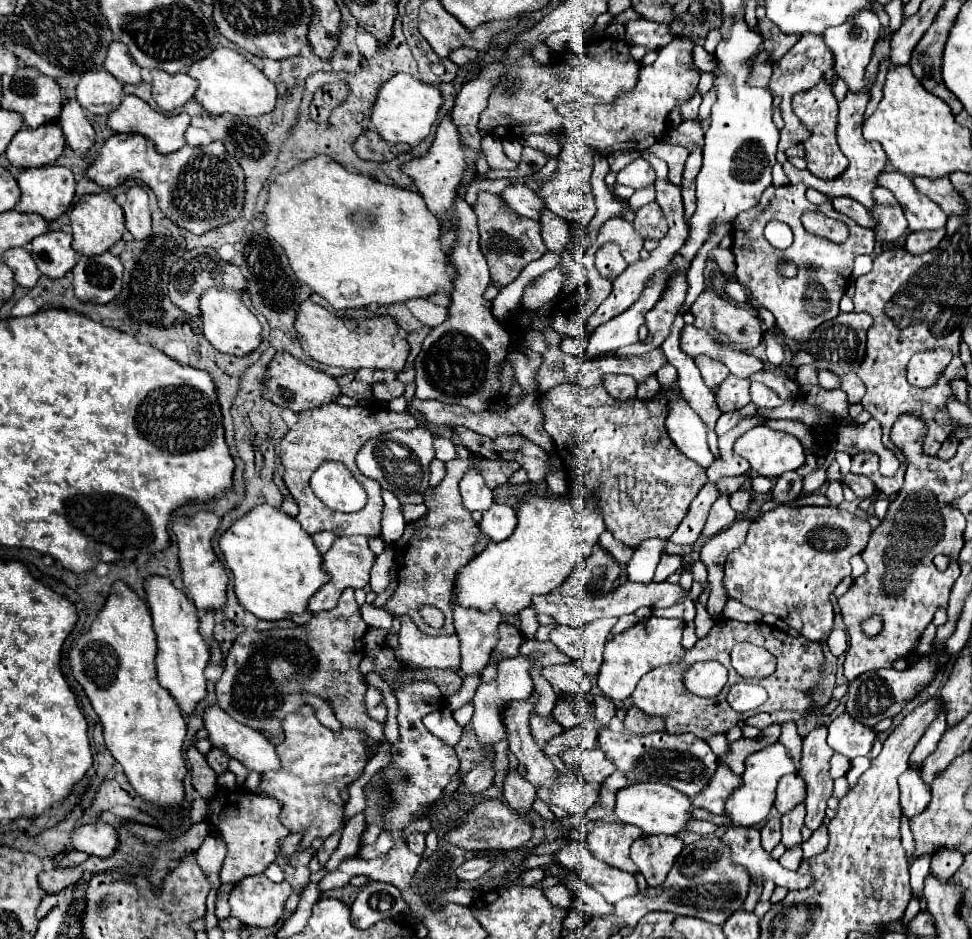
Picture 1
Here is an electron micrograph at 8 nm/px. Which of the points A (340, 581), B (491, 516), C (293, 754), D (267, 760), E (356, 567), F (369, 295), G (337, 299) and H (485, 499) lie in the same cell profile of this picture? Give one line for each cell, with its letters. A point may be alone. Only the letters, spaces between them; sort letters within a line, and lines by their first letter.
A E
B
C
D
F G
H

